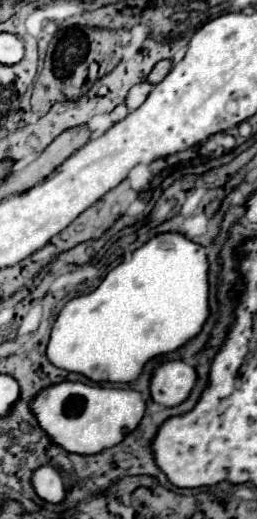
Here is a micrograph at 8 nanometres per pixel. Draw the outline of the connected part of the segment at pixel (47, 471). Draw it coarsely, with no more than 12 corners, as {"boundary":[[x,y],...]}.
{"boundary":[[55,466],[33,472],[33,488],[47,502],[63,502]]}

